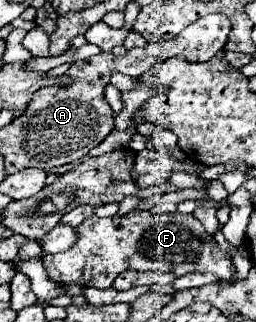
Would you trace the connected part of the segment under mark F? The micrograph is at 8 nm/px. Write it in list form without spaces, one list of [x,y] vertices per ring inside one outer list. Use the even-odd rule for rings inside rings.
[[[133,211],[123,217],[91,215],[77,227],[77,233],[79,241],[71,249],[43,257],[49,279],[57,283],[109,289],[113,279],[123,271],[159,269],[175,273],[177,277],[185,273],[211,273],[217,275],[219,281],[229,281],[235,275],[231,259],[205,231],[201,221],[179,211],[171,215],[153,215],[149,211]]]

